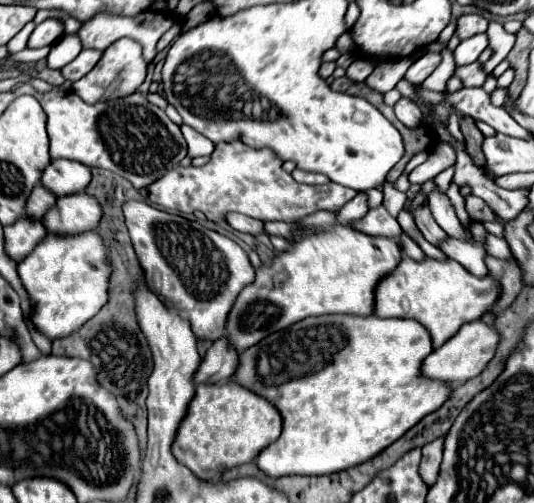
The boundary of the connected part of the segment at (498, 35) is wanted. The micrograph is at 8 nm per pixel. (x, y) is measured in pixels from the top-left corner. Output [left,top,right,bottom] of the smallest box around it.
[481,21,515,73]

